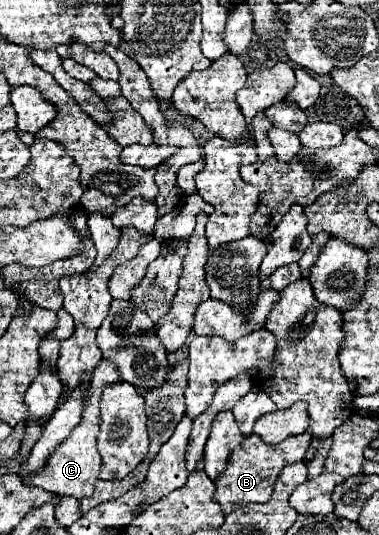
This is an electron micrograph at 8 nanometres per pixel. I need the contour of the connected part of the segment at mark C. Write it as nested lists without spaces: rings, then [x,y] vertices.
[[[102,359],[96,369],[94,369],[94,377],[92,377],[92,383],[90,383],[90,389],[86,391],[84,395],[84,411],[82,411],[82,421],[74,427],[74,431],[52,451],[52,455],[48,457],[46,465],[42,467],[42,471],[36,471],[36,473],[30,473],[26,477],[22,477],[22,483],[24,485],[36,485],[36,487],[42,487],[54,495],[72,495],[76,499],[84,499],[84,497],[90,497],[94,493],[94,483],[98,479],[98,471],[100,471],[100,453],[96,449],[96,439],[98,439],[98,427],[100,427],[100,409],[98,409],[98,403],[100,403],[100,397],[102,397],[102,391],[108,387],[108,385],[114,385],[114,383],[120,383],[118,379],[118,369],[112,361],[108,359]]]

